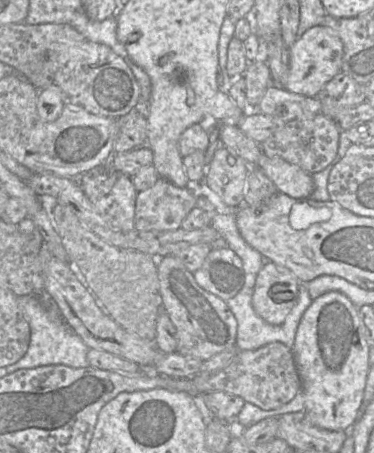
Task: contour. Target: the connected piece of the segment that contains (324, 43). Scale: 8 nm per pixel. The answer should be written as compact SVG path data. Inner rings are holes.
M314 26L308 29L289 49L289 69L284 88L306 97L316 97L341 71L343 54L342 41L330 28Z

